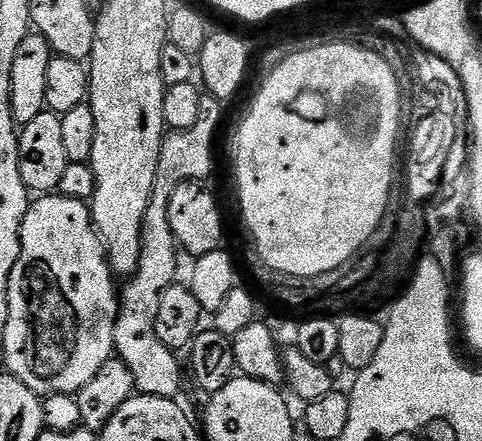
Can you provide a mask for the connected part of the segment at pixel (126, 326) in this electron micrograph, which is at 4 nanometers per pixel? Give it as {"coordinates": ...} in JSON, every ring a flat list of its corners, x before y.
{"coordinates":[[209,98,202,103,199,122,182,132,170,131,161,141,161,157,157,167,157,181,153,197,147,206,145,221,141,224,141,253,137,268,124,281,125,289,119,292,119,307,113,351,135,378,135,389,142,396,176,397,181,388,181,364,178,353,167,350,155,334,155,314,159,311,159,294,178,279,177,252,179,245,173,236,169,221,169,199,175,186,186,182,205,182,213,172,213,139,221,124,222,105]]}

